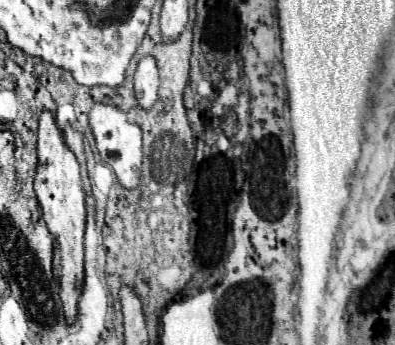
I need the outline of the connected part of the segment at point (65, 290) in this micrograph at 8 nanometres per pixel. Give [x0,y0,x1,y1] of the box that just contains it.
[35,111,85,325]

